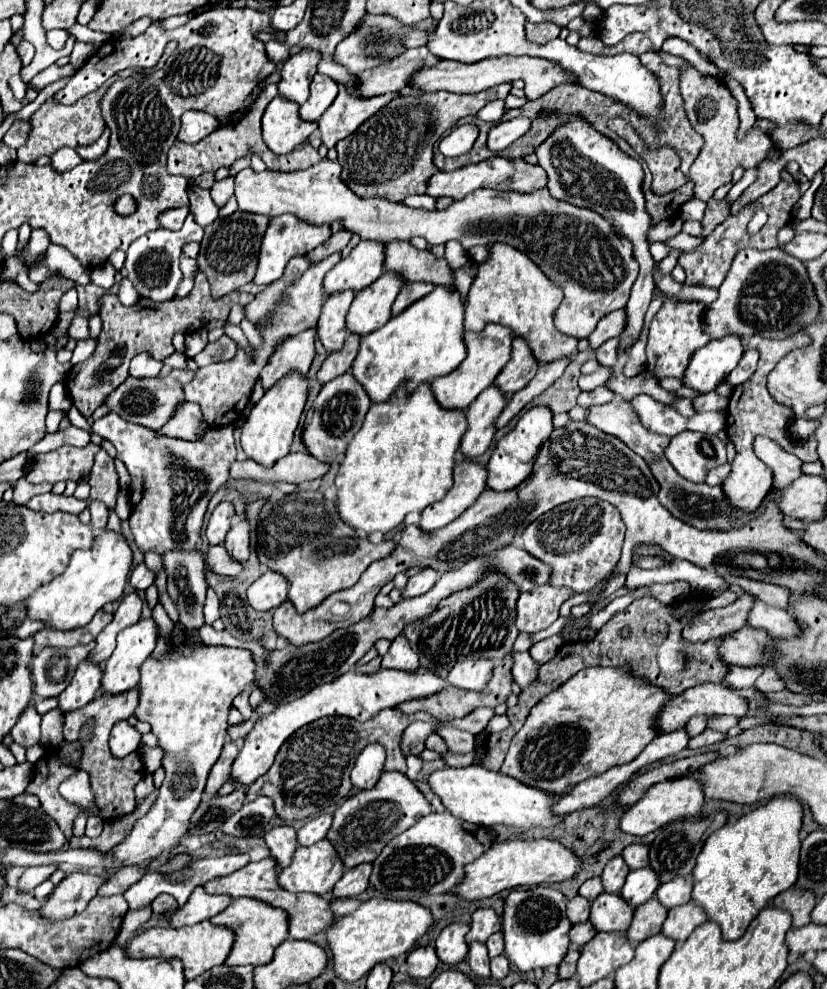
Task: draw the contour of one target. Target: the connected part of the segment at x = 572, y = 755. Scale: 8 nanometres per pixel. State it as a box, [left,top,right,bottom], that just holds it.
[499,668,675,796]

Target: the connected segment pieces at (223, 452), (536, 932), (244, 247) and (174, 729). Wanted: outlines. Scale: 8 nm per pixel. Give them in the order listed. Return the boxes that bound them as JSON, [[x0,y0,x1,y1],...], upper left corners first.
[[91,412,235,554],[503,888,571,972],[197,210,269,298],[111,638,257,866]]

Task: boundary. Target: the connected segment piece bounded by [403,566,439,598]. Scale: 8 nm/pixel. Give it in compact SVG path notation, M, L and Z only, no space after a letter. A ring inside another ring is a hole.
M423 566L423 568L421 568L421 572L419 572L417 576L411 576L411 578L409 578L409 584L407 584L407 588L405 588L403 596L405 596L405 598L419 596L419 594L427 592L427 590L435 584L435 580L439 580L437 570L435 570L435 568L431 568L431 566Z

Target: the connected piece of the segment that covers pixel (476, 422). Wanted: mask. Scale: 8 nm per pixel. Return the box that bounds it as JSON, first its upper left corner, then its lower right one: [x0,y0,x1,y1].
[461,384,507,458]

